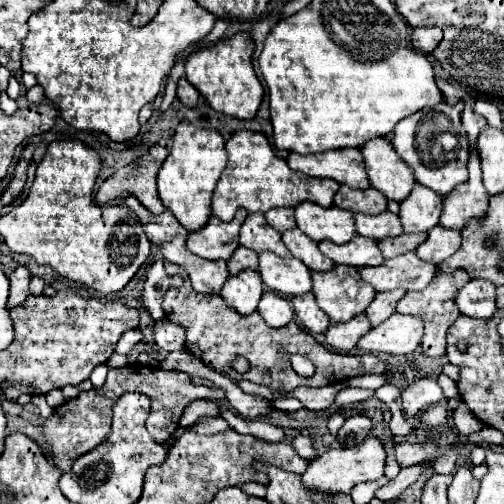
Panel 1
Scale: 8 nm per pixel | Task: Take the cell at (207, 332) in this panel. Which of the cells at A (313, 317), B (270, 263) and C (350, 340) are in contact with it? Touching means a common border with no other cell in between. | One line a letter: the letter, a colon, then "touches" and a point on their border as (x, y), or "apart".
A: touches (303, 328)
B: apart
C: touches (335, 351)

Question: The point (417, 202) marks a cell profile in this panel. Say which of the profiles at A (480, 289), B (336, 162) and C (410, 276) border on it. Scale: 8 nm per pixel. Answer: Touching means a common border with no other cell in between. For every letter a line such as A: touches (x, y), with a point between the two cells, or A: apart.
A: apart
B: apart
C: apart

